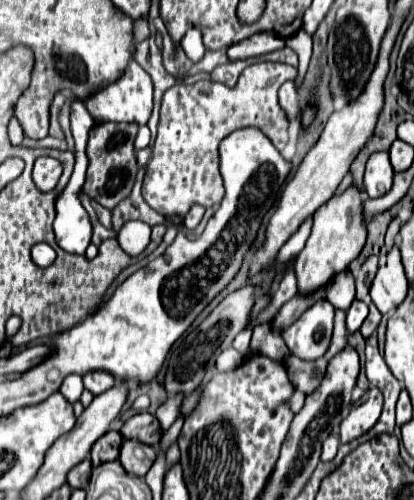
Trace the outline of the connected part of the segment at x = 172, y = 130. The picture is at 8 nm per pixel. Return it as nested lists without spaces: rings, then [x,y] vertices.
[[[255,63],[243,69],[239,75],[239,81],[233,89],[227,89],[225,85],[219,85],[215,81],[197,81],[193,85],[173,85],[165,91],[163,103],[161,103],[161,121],[159,121],[159,133],[153,147],[151,161],[147,165],[147,173],[143,179],[143,199],[161,215],[181,215],[185,217],[191,205],[203,205],[205,209],[221,203],[223,199],[223,179],[219,173],[219,143],[241,127],[257,127],[261,129],[271,143],[283,151],[287,145],[287,115],[279,105],[277,91],[283,81],[295,79],[297,69],[285,63]]]

